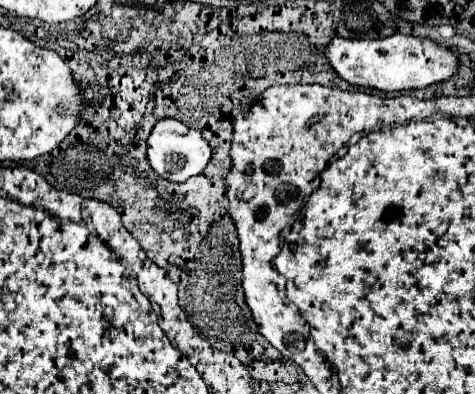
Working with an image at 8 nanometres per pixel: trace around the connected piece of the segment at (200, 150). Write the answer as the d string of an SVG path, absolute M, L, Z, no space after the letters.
M175 119L157 121L157 125L153 127L153 131L147 139L147 147L149 147L147 159L149 159L151 167L155 169L155 173L173 183L183 183L189 177L199 175L211 159L211 147L201 137L201 133L195 129L189 129L187 125L183 125L181 121L175 121Z

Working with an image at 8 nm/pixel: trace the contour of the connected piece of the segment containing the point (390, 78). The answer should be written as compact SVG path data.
M391 35L385 39L343 39L333 37L323 51L329 67L349 85L377 91L405 91L445 81L457 73L457 53L431 39L411 35Z

